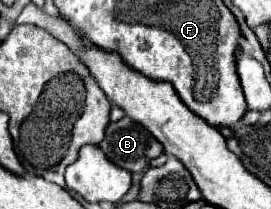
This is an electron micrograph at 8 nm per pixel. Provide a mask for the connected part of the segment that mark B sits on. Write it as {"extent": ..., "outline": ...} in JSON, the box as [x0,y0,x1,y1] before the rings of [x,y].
{"extent":[100,117,164,173],"outline":[[[130,117],[110,123],[100,147],[112,163],[132,173],[144,171],[152,159],[164,153],[162,143]]]}

